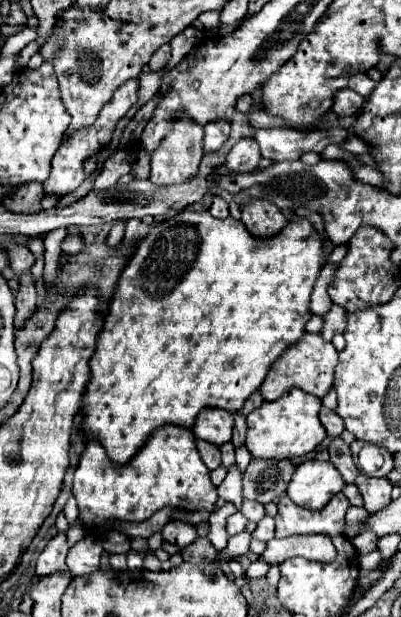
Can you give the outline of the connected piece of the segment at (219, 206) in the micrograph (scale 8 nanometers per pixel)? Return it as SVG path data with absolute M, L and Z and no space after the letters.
M213 198L213 204L211 204L209 212L211 212L215 218L227 218L227 216L229 216L227 202L223 202L223 198Z

